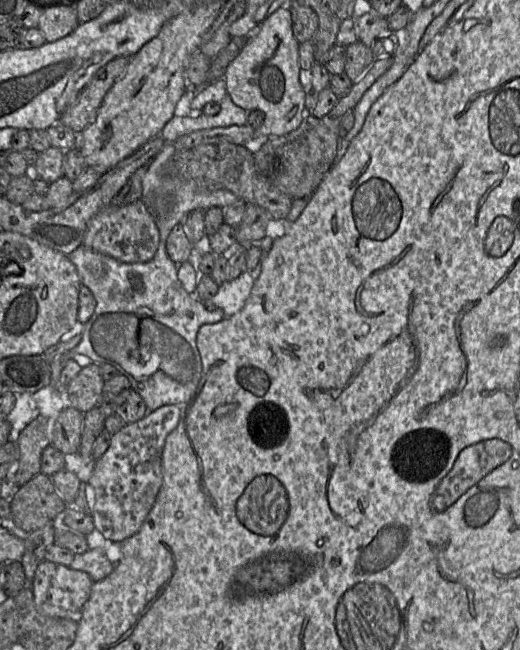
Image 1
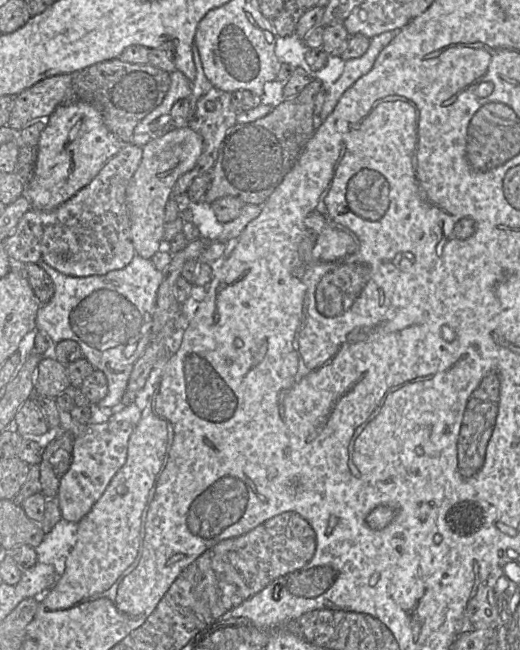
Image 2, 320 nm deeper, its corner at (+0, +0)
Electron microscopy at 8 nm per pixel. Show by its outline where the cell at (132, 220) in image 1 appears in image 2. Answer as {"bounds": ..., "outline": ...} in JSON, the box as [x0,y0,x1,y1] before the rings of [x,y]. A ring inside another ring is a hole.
{"bounds":[1,144,142,276],"outline":[[[127,144],[84,188],[52,211],[30,209],[14,233],[1,241],[12,263],[44,262],[67,276],[104,275],[126,267],[136,255],[130,232],[126,189],[142,160],[142,149]]]}

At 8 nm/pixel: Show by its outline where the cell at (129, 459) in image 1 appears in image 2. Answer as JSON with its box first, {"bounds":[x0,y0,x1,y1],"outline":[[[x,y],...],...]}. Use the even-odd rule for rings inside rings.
{"bounds":[55,403,141,523],"outline":[[[135,403],[119,407],[105,422],[87,424],[75,438],[70,468],[62,477],[55,497],[62,518],[78,523],[100,499],[112,478],[125,464],[129,439],[141,419],[141,410]]]}

